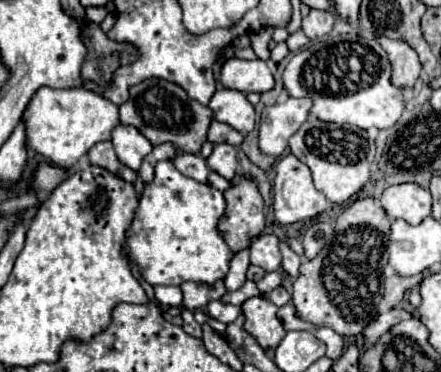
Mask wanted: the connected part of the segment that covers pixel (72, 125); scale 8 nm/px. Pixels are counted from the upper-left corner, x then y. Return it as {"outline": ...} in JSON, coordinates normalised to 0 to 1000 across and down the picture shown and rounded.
{"outline":[[[93,234],[84,255],[70,266],[57,293],[57,336],[61,336],[61,384],[70,401],[116,427],[125,444],[143,454],[161,454],[202,401],[229,379],[252,374],[256,341],[270,336],[270,288],[238,261],[179,239],[116,239]]]}

